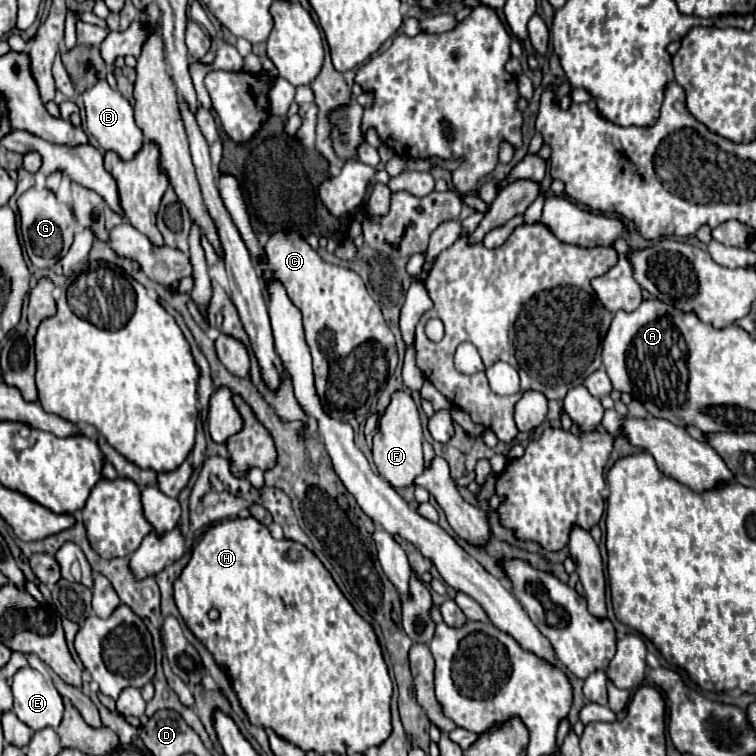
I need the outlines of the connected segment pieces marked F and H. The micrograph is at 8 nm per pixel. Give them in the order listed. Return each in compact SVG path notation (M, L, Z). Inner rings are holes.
M400 391L392 397L388 409L380 417L378 431L374 435L372 445L374 465L378 473L396 489L414 485L414 479L424 473L424 457L422 457L422 427L416 403L408 395L408 391Z
M236 517L228 519L224 523L212 525L202 539L196 543L192 549L192 557L182 569L180 577L174 583L174 599L178 605L178 611L188 625L188 629L194 633L194 637L206 645L206 649L214 655L216 663L226 671L230 677L230 685L246 711L248 719L256 727L270 727L274 729L282 739L298 745L302 751L316 751L316 753L340 753L340 755L350 755L350 753L364 753L370 745L380 745L388 739L392 727L390 727L390 697L392 697L392 681L388 677L388 669L382 657L380 643L376 639L376 633L370 623L366 623L350 605L350 601L342 595L338 585L334 583L332 575L328 569L320 563L320 559L308 551L304 545L288 539L274 539L268 531L266 525L256 521L254 517ZM210 609L218 609L220 617L216 621L208 619Z

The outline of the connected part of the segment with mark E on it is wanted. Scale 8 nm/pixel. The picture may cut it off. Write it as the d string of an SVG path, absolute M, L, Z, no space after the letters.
M24 667L14 675L14 713L32 731L52 727L56 729L62 721L62 697L58 695L52 681L46 681L36 669Z

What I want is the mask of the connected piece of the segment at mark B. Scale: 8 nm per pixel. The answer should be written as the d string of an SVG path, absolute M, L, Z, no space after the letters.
M98 81L90 91L84 91L82 99L86 109L86 129L98 139L100 147L114 151L122 161L134 159L144 145L142 131L134 123L134 107L118 91L112 91L106 81Z

